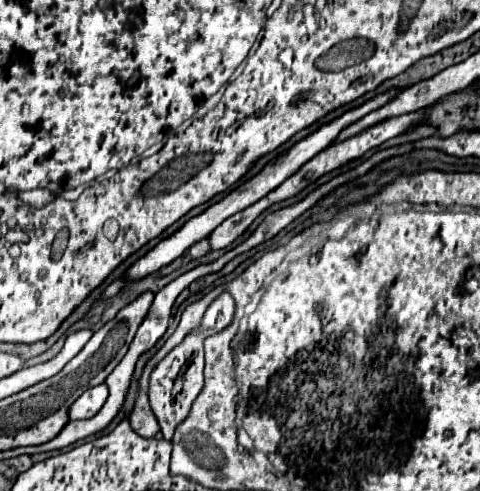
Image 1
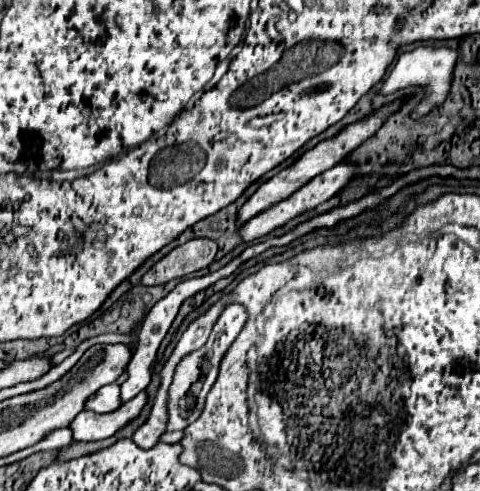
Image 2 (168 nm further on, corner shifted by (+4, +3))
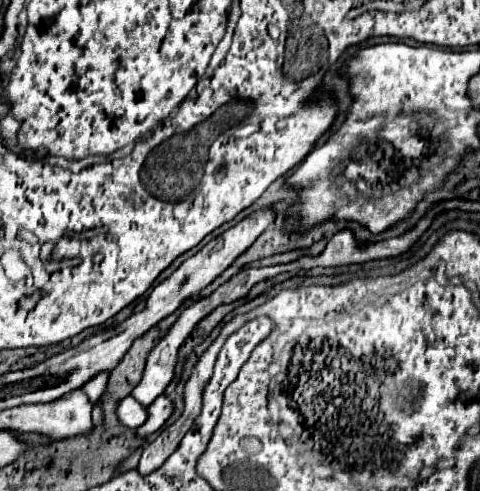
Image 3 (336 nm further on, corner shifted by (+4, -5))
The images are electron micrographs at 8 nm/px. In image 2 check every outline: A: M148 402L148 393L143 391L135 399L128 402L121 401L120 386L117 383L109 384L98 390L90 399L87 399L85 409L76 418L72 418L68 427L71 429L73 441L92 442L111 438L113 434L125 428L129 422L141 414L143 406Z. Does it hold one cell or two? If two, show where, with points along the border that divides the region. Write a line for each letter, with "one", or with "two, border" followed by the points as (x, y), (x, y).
A: two, border (124, 402), (116, 409), (107, 413), (85, 409)

